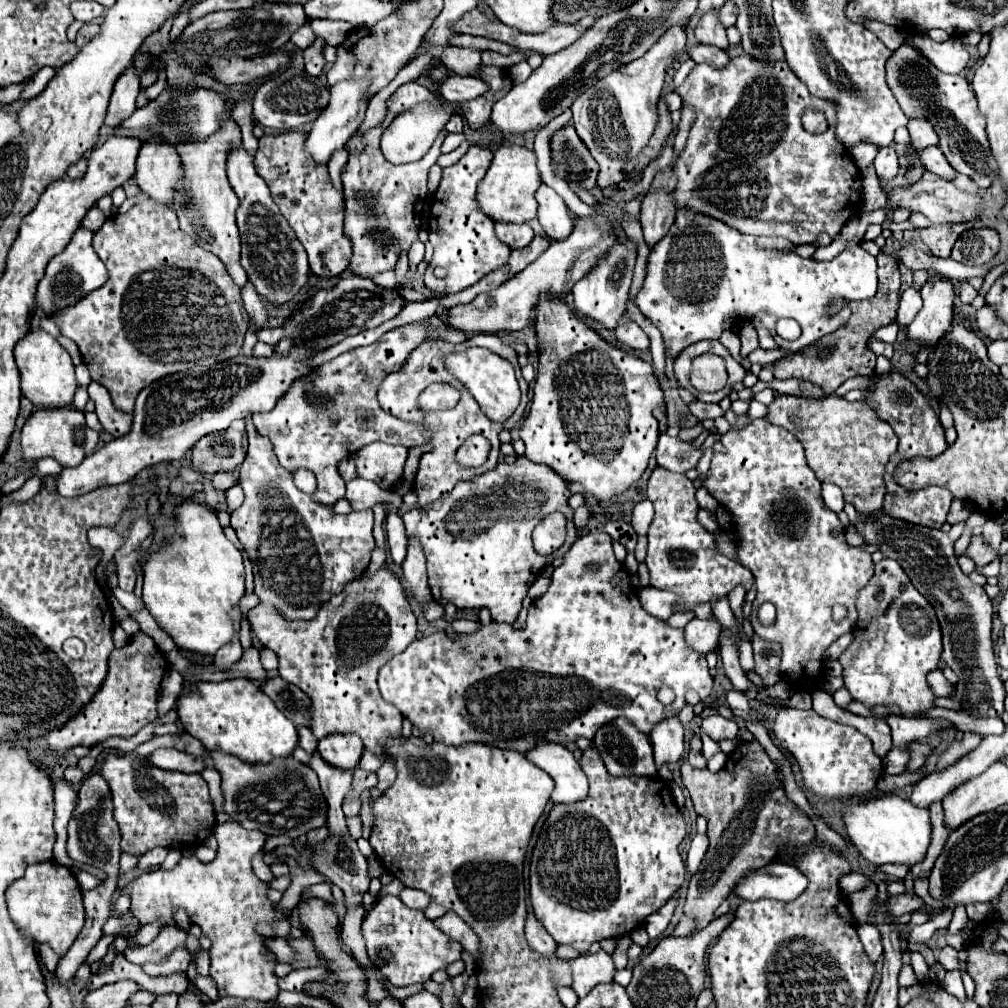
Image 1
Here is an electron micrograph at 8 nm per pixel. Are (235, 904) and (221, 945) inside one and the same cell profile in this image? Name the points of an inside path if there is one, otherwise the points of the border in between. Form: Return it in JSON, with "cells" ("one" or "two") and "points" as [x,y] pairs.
{"cells":"one","points":[[228,922]]}

